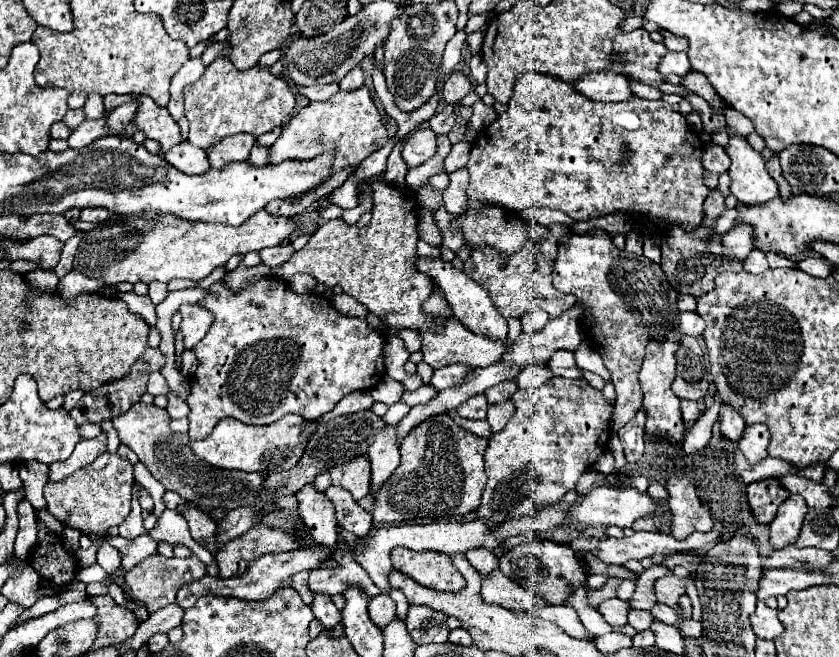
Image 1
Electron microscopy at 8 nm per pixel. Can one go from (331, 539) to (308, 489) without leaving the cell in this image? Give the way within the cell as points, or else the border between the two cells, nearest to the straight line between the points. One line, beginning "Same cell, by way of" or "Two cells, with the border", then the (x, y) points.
Same cell, by way of (320, 525), (312, 515)

